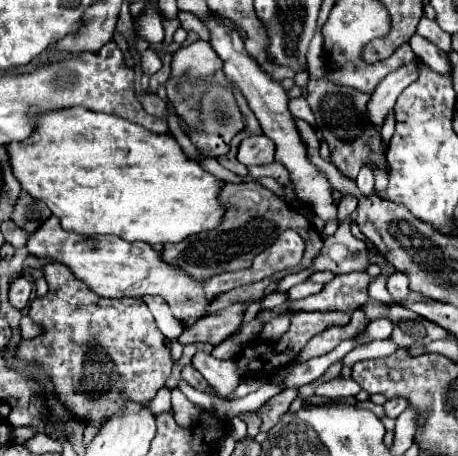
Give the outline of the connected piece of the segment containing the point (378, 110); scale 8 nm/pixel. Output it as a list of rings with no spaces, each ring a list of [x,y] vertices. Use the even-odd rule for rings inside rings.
[[[410,62],[406,66],[400,66],[392,74],[388,74],[378,84],[378,88],[372,92],[368,102],[368,120],[372,122],[374,130],[382,128],[384,118],[392,112],[396,98],[414,78],[418,78],[418,70],[416,70],[416,62]]]

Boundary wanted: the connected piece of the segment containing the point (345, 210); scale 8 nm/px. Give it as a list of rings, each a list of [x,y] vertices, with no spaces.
[[[344,196],[342,200],[340,200],[340,204],[338,204],[338,220],[340,222],[344,222],[346,218],[350,218],[352,216],[352,212],[356,210],[356,198],[354,196]]]

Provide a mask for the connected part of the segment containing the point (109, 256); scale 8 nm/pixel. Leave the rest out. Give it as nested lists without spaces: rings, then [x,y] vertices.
[[[50,216],[38,230],[34,230],[30,234],[30,238],[26,242],[26,248],[36,258],[54,260],[54,262],[60,262],[60,264],[68,266],[70,272],[78,280],[82,280],[98,296],[104,296],[104,298],[124,298],[124,296],[158,294],[158,296],[162,296],[170,304],[172,314],[176,318],[180,318],[184,322],[184,326],[192,326],[192,322],[196,322],[198,318],[202,318],[206,314],[206,304],[214,296],[218,296],[222,292],[228,292],[228,286],[232,282],[232,274],[234,274],[234,272],[218,274],[218,276],[212,276],[206,282],[198,282],[198,280],[186,276],[180,268],[174,268],[174,266],[166,264],[160,258],[160,254],[150,244],[146,244],[146,242],[124,242],[122,238],[116,238],[116,236],[80,236],[80,234],[72,234],[72,232],[66,232],[66,230],[60,228],[60,220],[56,216]]]

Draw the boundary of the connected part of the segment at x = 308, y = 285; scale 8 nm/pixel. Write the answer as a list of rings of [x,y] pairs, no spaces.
[[[302,282],[302,284],[296,284],[292,286],[288,292],[286,292],[286,304],[292,304],[294,300],[300,300],[300,298],[306,298],[310,294],[316,294],[318,290],[322,290],[322,284],[314,284],[314,282]]]

